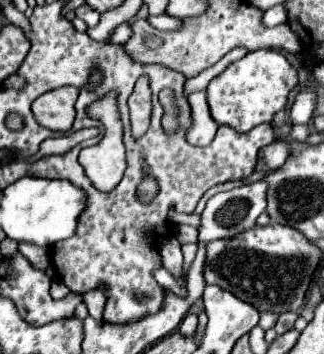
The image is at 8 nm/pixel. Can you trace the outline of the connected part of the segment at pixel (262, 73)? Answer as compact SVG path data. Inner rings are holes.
M254 50L252 54L232 62L208 84L208 104L212 118L218 124L234 128L236 132L248 132L258 124L272 122L274 116L286 106L288 92L296 84L298 72L280 50Z

